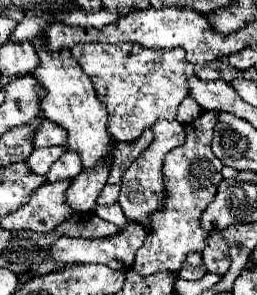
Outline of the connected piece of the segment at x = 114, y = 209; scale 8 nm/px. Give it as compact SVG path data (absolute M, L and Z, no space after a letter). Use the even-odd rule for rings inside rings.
M112 204L112 206L96 206L94 212L96 212L100 218L104 218L104 220L108 220L108 222L120 226L120 228L124 228L124 224L128 224L128 220L126 220L126 216L124 216L120 204Z

